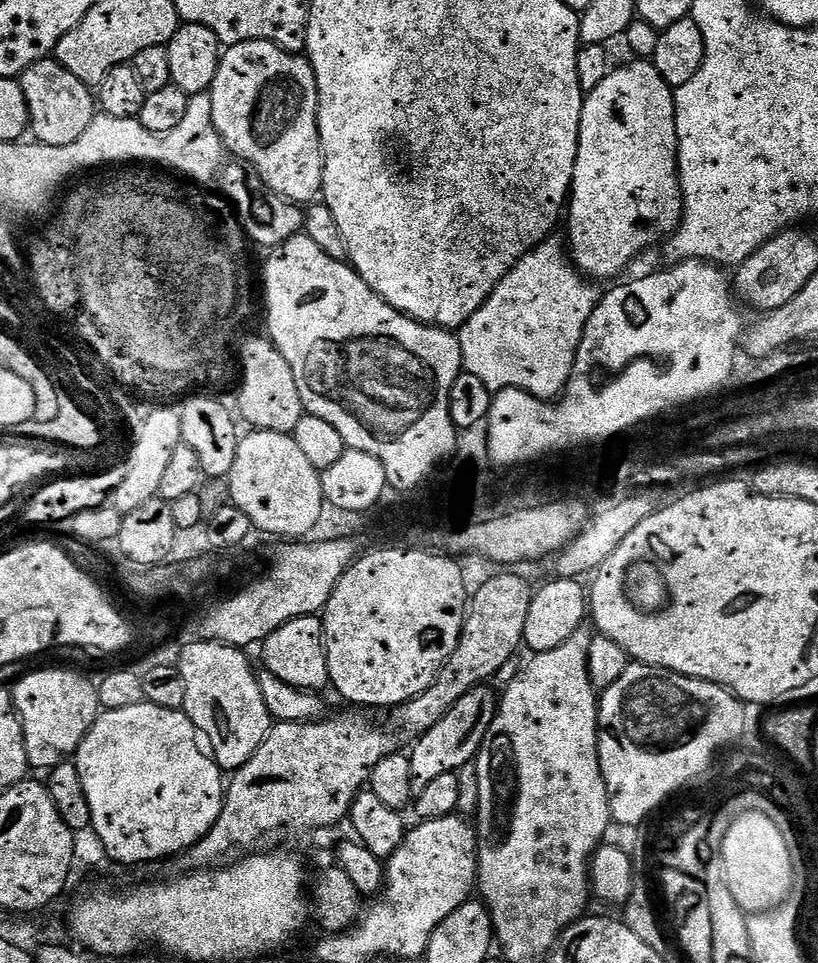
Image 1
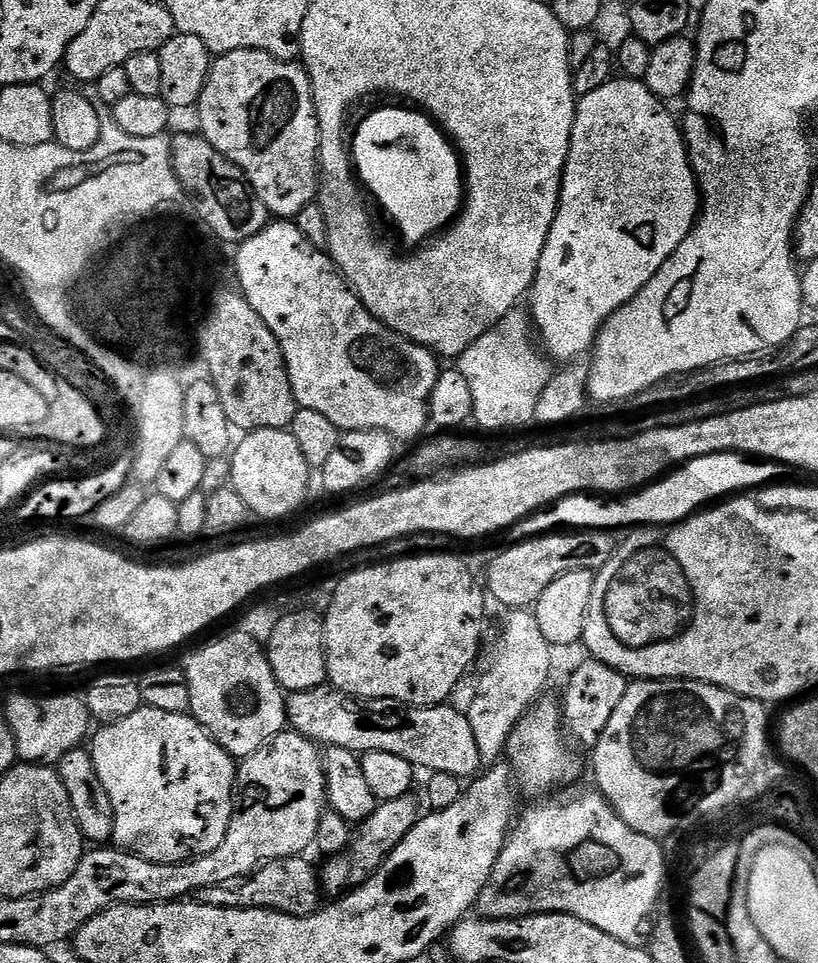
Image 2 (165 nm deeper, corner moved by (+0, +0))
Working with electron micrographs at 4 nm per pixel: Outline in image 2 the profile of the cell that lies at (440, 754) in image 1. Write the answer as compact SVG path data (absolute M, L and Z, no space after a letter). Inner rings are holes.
M406 795L401 800L385 800L366 818L361 824L355 825L352 840L348 844L348 851L341 856L329 856L323 861L324 869L319 869L320 886L323 895L328 898L339 898L352 891L357 884L365 884L375 874L382 862L414 830L414 826L420 821L421 813L416 812L416 804L411 795Z

